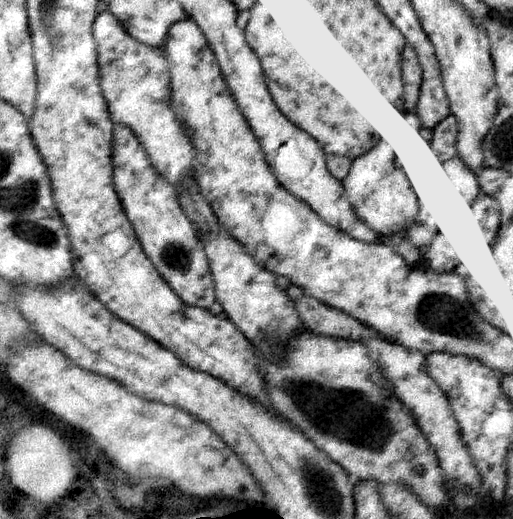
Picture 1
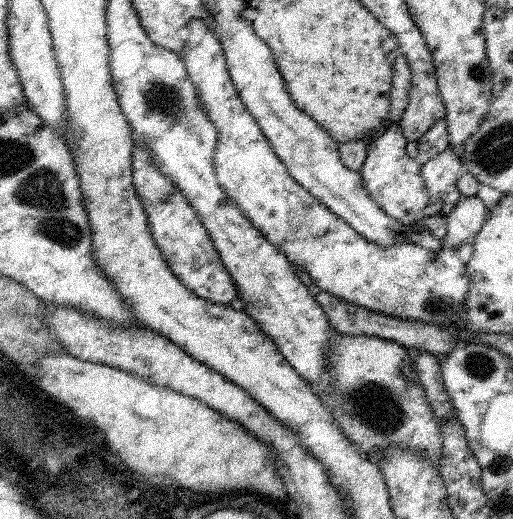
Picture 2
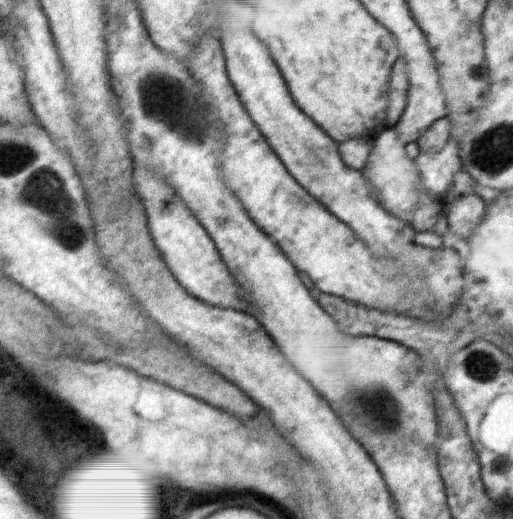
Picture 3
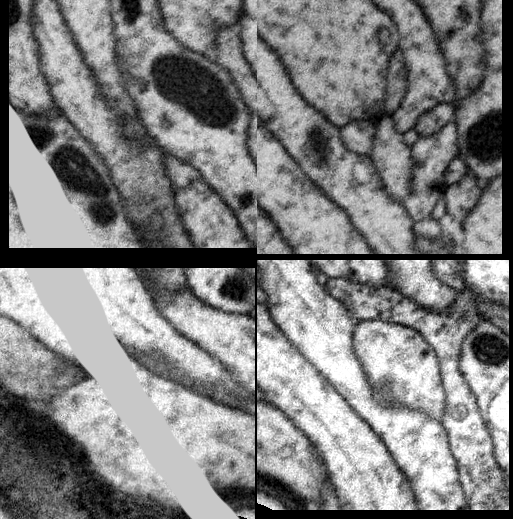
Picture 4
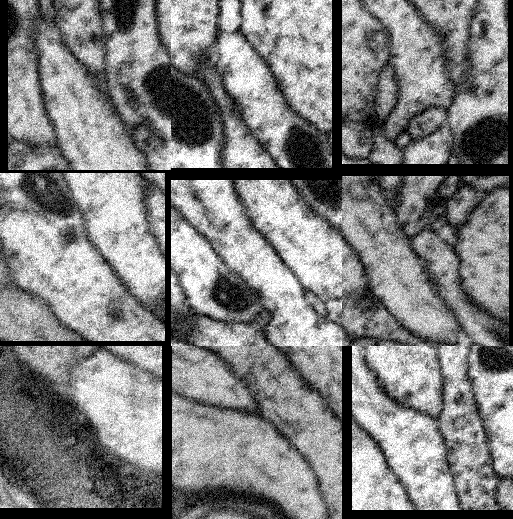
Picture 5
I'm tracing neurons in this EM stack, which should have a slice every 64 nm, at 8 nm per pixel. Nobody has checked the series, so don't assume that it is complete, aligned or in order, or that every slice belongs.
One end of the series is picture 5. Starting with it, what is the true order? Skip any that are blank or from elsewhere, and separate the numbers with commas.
5, 4, 3, 2, 1

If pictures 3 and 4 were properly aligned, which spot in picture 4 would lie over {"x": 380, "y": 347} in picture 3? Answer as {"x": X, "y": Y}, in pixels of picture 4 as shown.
{"x": 385, "y": 331}

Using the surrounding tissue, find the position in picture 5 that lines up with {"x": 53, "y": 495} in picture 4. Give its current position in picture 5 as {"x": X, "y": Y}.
{"x": 59, "y": 466}

